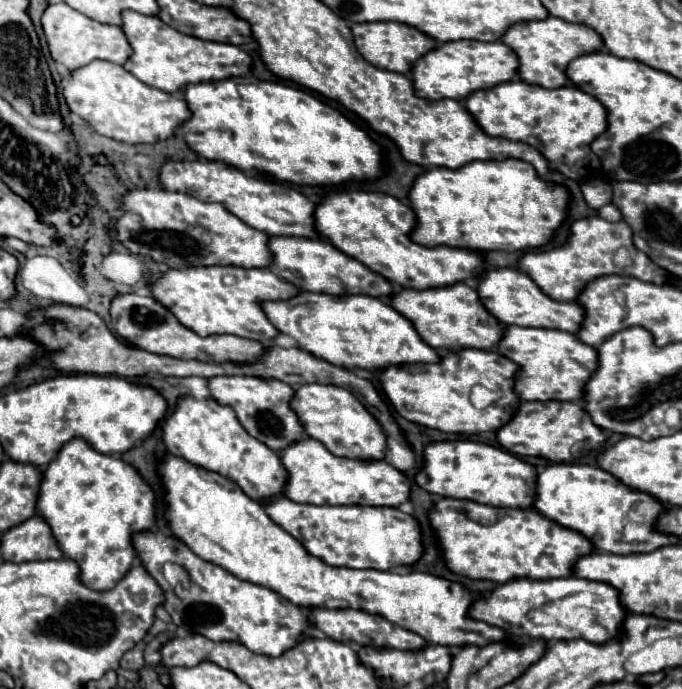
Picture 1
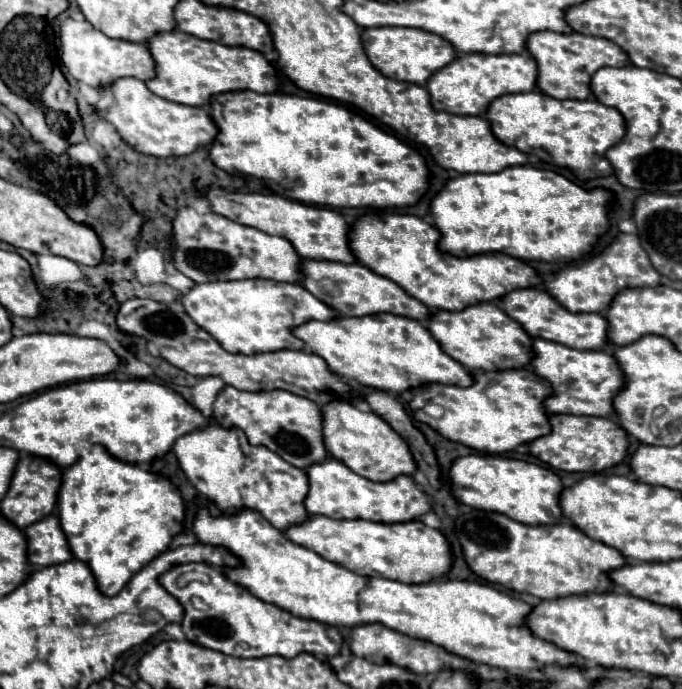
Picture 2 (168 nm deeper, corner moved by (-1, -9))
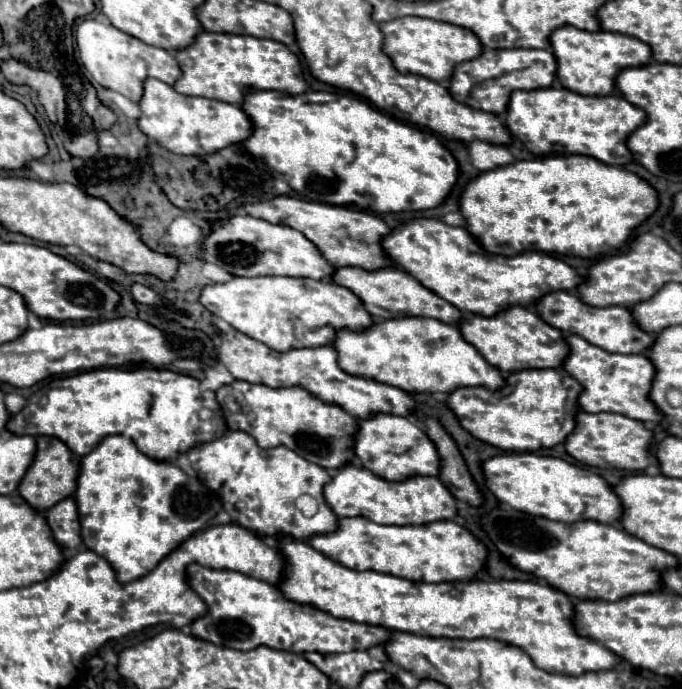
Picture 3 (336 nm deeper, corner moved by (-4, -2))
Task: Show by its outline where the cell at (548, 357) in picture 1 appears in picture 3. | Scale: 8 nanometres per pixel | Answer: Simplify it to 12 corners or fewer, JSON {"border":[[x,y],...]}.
{"border":[[568,339],[564,369],[586,413],[662,423],[646,355]]}

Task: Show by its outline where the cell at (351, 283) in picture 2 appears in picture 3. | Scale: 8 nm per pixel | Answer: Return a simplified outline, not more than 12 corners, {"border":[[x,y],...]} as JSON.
{"border":[[340,267],[332,281],[354,291],[376,323],[456,309],[400,267]]}

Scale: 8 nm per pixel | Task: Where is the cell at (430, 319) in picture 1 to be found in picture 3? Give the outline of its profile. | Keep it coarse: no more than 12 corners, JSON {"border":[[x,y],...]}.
{"border":[[534,309],[472,315],[460,331],[502,373],[562,367],[566,335]]}

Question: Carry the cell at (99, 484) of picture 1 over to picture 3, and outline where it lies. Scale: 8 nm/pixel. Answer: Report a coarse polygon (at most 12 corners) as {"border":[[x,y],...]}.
{"border":[[124,435],[82,457],[84,545],[120,583],[222,511]]}

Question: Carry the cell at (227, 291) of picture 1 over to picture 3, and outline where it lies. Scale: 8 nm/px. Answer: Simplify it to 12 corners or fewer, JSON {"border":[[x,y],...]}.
{"border":[[236,277],[200,301],[274,351],[374,323],[332,281]]}

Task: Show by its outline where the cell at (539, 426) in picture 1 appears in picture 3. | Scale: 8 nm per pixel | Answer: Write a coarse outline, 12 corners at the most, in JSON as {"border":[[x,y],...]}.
{"border":[[578,413],[566,451],[580,463],[644,471],[654,433],[620,413]]}

